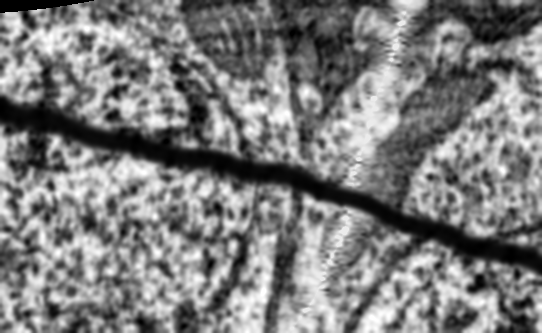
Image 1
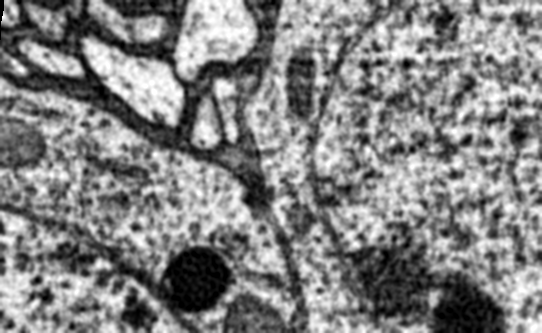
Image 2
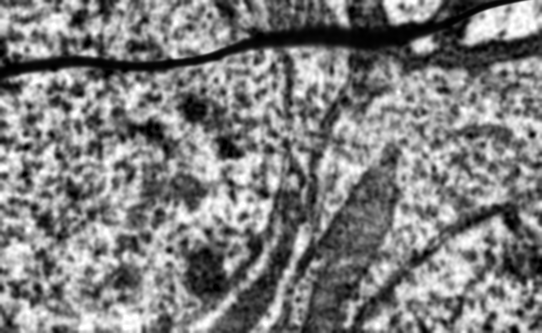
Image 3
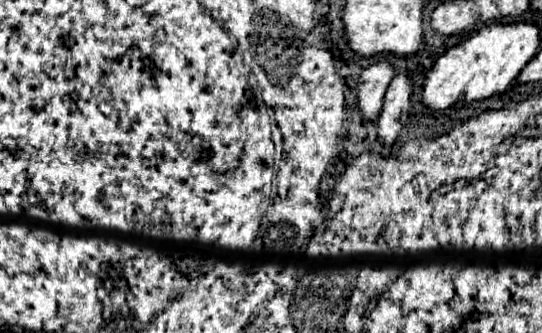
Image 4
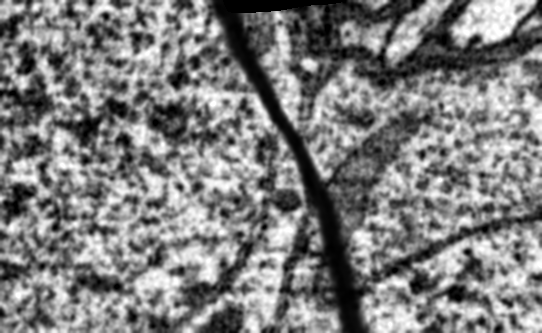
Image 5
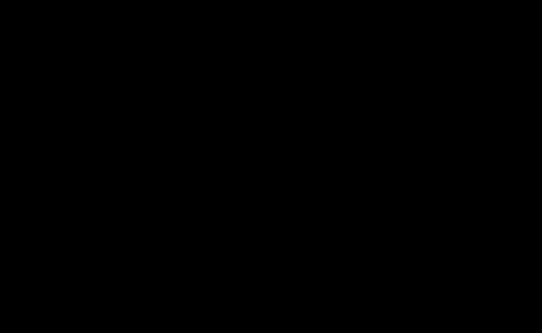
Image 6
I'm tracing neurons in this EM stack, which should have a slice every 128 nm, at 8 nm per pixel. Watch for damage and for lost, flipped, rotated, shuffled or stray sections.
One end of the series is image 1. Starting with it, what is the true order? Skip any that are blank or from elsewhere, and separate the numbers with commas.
1, 5, 3, 4, 2

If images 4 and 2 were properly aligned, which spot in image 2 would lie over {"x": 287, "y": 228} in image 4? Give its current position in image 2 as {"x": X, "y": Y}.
{"x": 293, "y": 210}

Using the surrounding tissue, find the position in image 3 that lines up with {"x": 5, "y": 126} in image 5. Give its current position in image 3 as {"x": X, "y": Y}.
{"x": 38, "y": 109}

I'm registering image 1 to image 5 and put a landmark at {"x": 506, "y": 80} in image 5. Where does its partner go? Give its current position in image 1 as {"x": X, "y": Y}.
{"x": 516, "y": 71}

